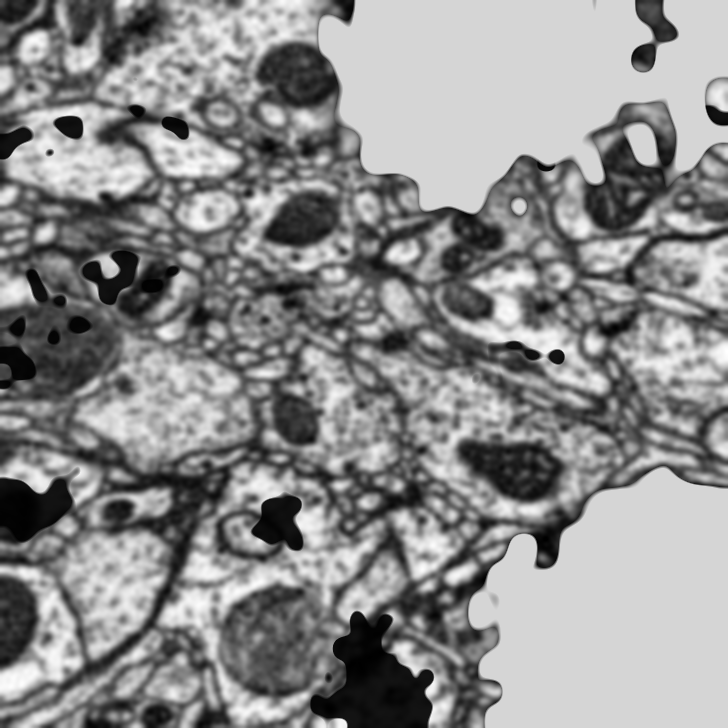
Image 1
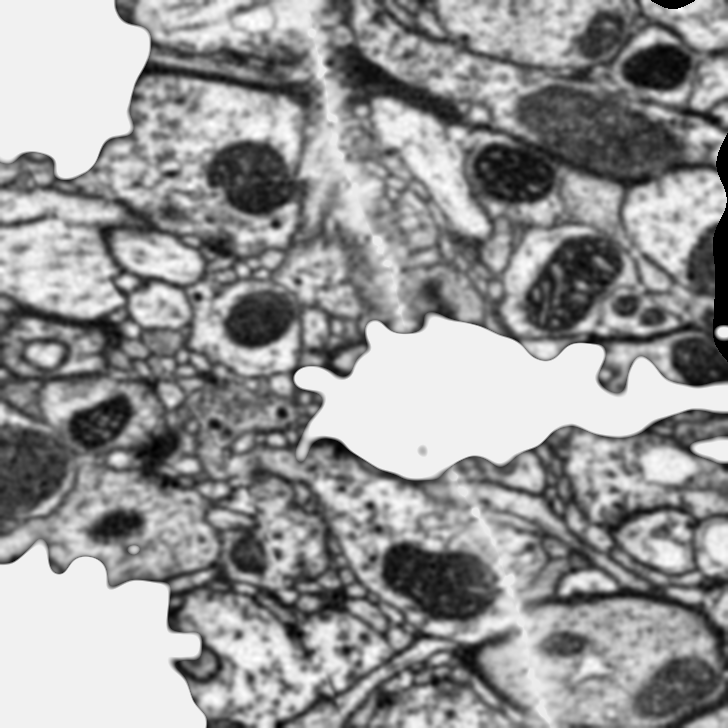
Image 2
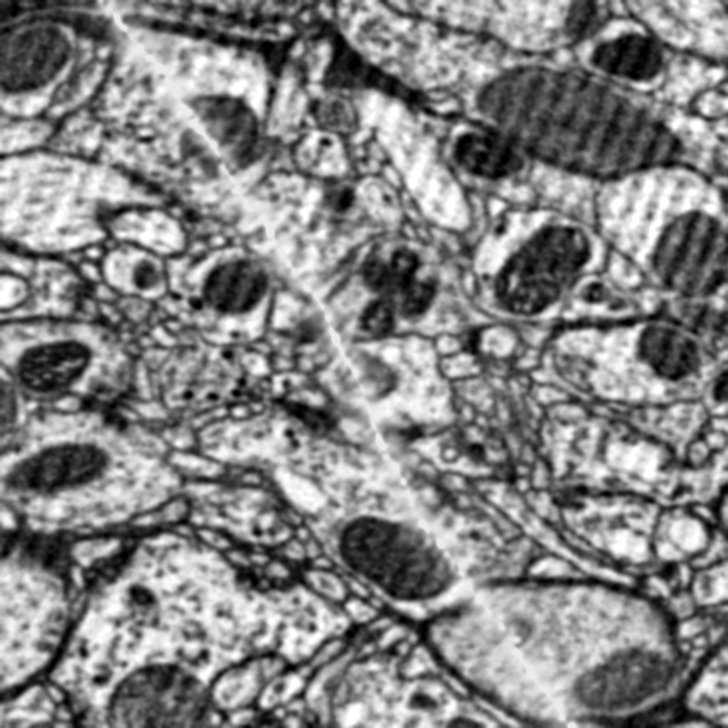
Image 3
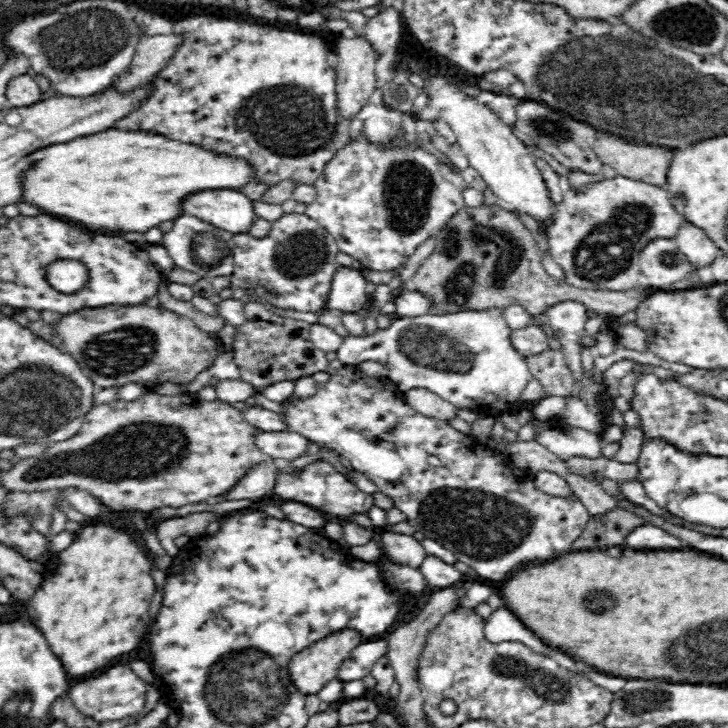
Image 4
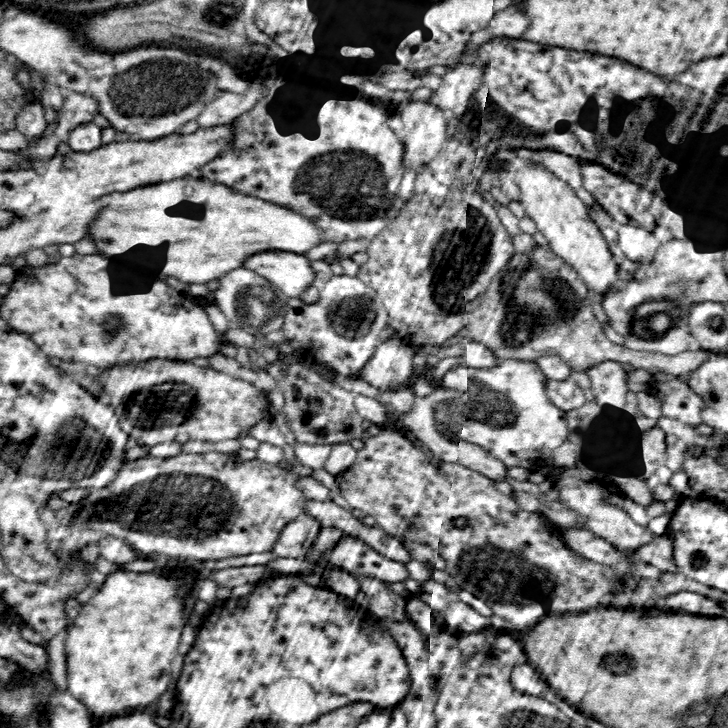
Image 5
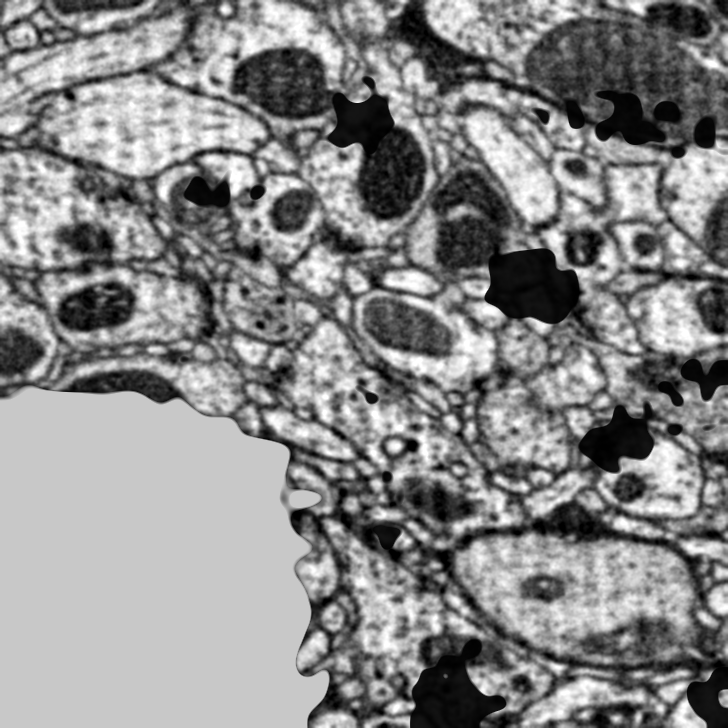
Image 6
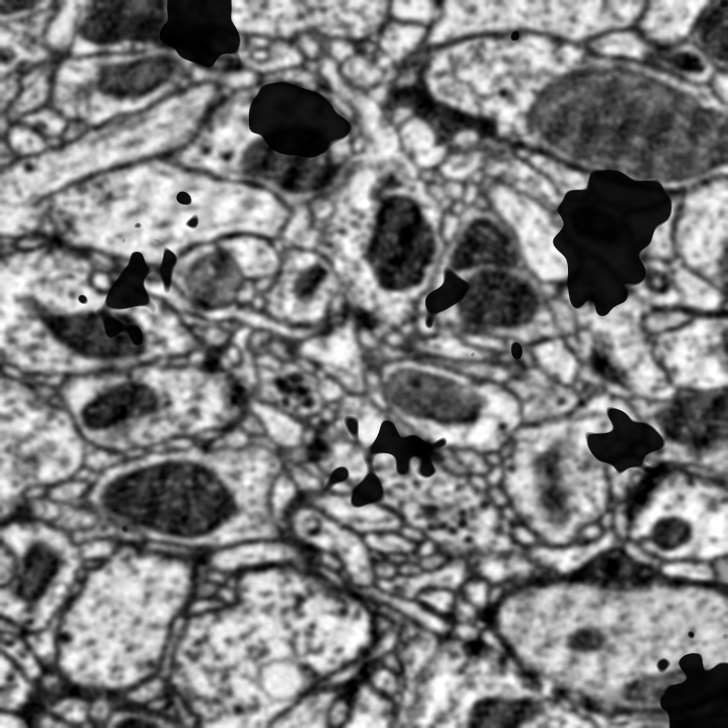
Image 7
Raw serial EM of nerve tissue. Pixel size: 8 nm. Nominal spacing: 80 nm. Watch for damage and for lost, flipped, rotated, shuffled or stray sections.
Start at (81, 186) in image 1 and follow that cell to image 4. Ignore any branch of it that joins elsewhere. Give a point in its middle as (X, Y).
(125, 182)

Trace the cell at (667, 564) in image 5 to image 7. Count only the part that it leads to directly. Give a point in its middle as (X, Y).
(573, 560)

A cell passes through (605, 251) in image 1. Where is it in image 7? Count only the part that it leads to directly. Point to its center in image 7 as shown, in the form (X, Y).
(553, 357)

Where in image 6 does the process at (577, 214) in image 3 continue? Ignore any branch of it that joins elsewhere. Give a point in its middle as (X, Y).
(612, 150)

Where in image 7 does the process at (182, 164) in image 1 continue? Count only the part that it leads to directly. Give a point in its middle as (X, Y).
(255, 259)

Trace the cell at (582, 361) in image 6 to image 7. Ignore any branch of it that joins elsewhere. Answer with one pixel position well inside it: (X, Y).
(557, 479)

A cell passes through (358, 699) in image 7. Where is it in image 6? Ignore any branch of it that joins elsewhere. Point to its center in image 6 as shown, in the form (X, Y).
(304, 657)

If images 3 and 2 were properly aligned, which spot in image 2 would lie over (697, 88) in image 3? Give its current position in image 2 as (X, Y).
(721, 97)

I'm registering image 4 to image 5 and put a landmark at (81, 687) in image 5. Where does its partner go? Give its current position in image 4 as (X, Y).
(60, 639)

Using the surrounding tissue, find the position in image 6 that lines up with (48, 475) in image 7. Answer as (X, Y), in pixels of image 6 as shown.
(15, 372)

